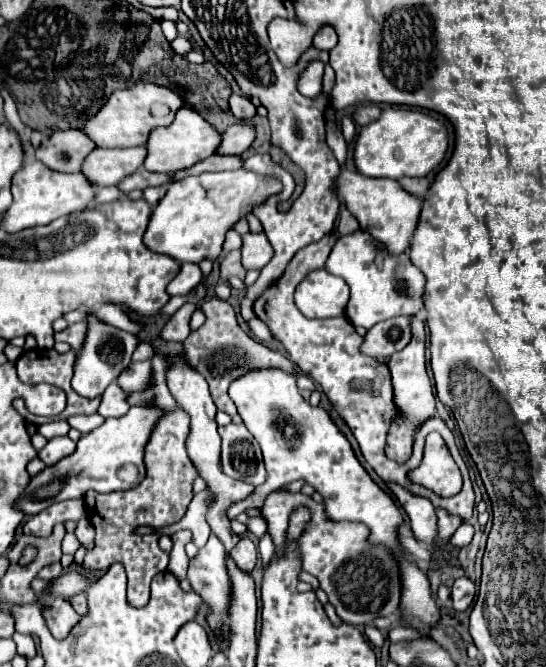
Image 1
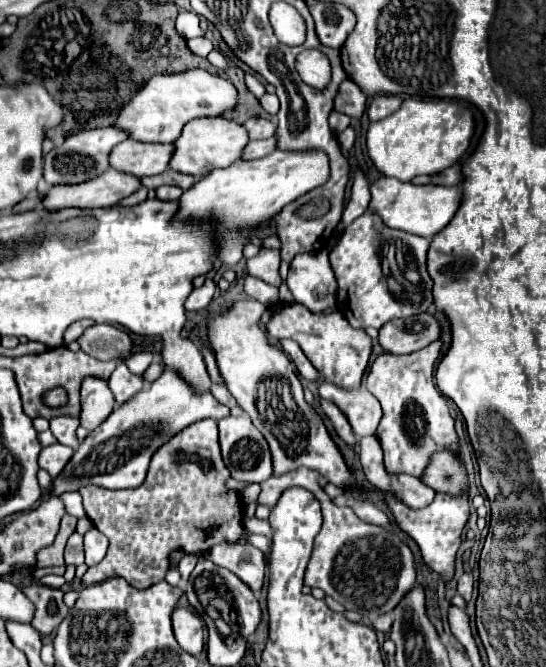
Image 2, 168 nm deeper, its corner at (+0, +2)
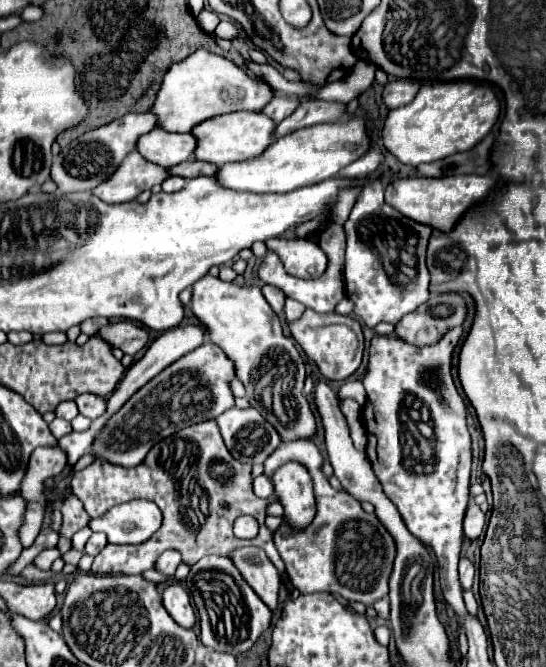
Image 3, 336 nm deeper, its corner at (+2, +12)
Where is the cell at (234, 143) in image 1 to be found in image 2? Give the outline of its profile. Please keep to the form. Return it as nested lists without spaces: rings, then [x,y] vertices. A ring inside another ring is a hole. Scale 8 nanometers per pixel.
[[[251,118],[245,122],[245,128],[249,130],[251,140],[257,140],[257,138],[273,136],[277,130],[277,124],[273,120],[265,120],[265,118]]]

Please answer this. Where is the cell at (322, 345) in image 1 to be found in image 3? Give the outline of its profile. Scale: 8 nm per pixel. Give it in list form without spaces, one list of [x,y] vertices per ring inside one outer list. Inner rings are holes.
[[[305,310],[301,318],[287,322],[291,336],[303,348],[303,352],[317,364],[319,372],[331,378],[349,378],[361,364],[364,352],[364,336],[359,322],[351,316],[341,316],[337,312],[317,314],[313,310]]]

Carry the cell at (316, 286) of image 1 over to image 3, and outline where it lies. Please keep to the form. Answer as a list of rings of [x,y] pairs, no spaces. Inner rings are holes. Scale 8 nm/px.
[[[281,236],[265,242],[269,250],[277,252],[283,260],[287,274],[303,280],[315,280],[327,270],[327,256],[317,242],[295,236]]]

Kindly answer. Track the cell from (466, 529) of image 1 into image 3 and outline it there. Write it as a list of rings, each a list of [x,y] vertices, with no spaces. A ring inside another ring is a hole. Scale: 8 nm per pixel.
[[[477,504],[467,508],[465,520],[463,520],[463,532],[467,538],[475,540],[479,538],[479,534],[485,530],[485,514],[481,512],[481,508]]]

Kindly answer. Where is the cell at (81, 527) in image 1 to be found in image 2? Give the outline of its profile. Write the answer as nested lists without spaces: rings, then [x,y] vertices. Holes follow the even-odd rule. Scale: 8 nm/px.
[[[91,528],[85,534],[85,564],[87,566],[99,564],[105,558],[107,548],[109,548],[109,540],[97,528]]]

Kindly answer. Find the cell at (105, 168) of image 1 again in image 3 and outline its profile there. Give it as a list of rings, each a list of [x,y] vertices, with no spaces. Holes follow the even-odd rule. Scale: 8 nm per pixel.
[[[155,128],[139,138],[135,150],[139,150],[145,160],[151,160],[163,168],[171,168],[193,156],[195,138],[191,134],[171,134]]]

